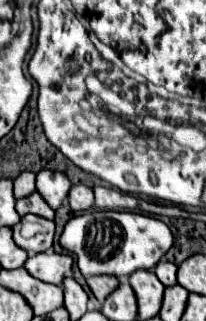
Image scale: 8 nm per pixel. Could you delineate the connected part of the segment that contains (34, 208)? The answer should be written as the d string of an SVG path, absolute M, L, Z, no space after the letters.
M38 192L22 198L22 200L16 200L16 212L20 216L26 216L26 214L36 214L36 216L42 216L42 218L48 218L48 220L54 220L54 212L50 210L50 206L42 200L42 196Z

